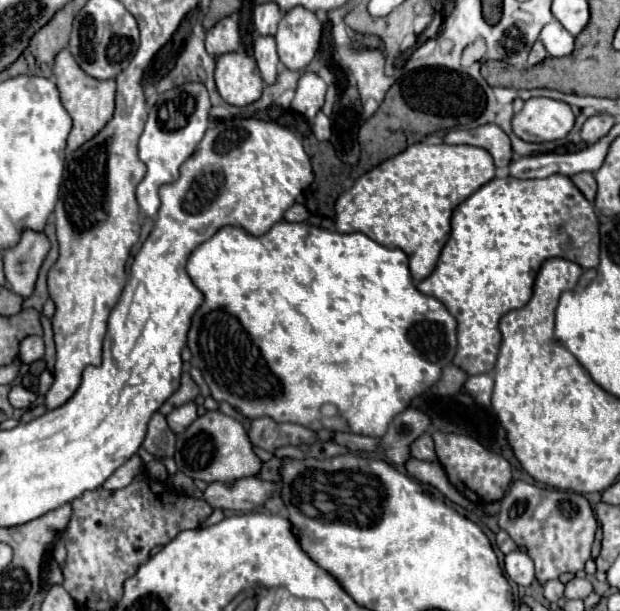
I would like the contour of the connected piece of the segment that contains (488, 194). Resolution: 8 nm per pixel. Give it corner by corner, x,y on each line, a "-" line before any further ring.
551,175
545,179
491,179
461,205
455,207
451,217
451,237
445,243
439,261
429,277
425,277
417,289
423,295
439,299
447,311
457,319
457,353
453,363
467,375
491,373
497,361
501,333
499,319
511,309
523,307
533,293
535,275
545,259
563,257
583,269
597,267
599,263
599,223
593,203
589,203
581,191
565,175

